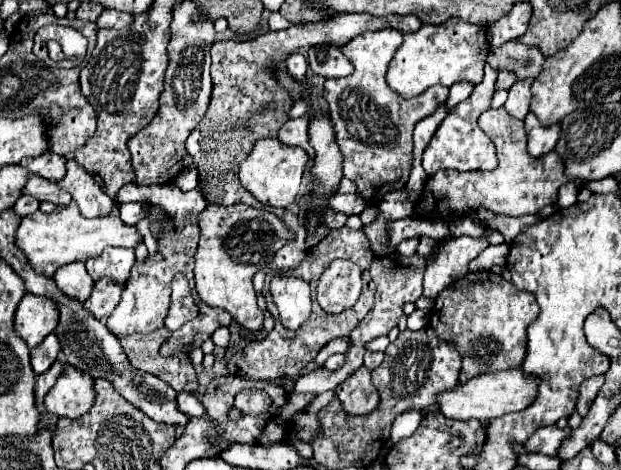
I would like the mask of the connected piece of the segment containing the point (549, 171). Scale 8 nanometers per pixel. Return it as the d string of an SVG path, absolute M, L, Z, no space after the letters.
M504 108L488 110L478 120L480 128L494 140L498 150L498 168L492 172L458 172L458 170L438 170L432 178L428 178L424 186L421 198L416 202L415 211L424 218L432 220L448 220L454 210L470 210L484 206L490 212L496 214L508 214L508 216L524 216L524 214L536 214L548 204L556 204L558 200L558 188L562 184L574 182L578 188L584 188L588 182L580 182L574 178L568 178L564 174L564 162L560 162L560 156L556 150L534 158L526 150L526 130L524 124L516 118L512 118Z

